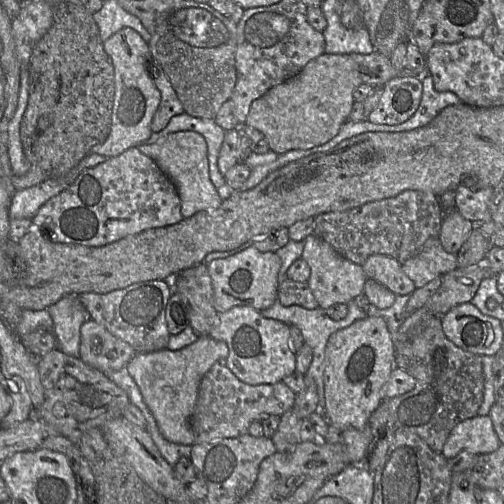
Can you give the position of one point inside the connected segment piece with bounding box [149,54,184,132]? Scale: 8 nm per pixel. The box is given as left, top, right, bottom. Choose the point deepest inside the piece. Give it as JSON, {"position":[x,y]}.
{"position":[170,105]}

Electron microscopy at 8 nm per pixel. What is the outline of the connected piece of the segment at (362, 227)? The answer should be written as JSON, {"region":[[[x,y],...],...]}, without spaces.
{"region":[[[405,190],[395,197],[368,202],[343,212],[319,214],[315,217],[313,233],[355,264],[363,266],[374,254],[390,256],[402,264],[417,255],[428,239],[439,237],[444,217],[436,195]]]}

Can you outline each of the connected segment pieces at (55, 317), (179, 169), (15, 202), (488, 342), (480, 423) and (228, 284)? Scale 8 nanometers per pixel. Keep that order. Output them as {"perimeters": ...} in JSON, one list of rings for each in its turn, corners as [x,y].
{"perimeters":[[[[69,294],[47,308],[54,323],[58,347],[66,355],[79,358],[81,326],[90,319],[79,294]]],[[[195,131],[170,133],[151,144],[140,144],[139,151],[156,162],[159,168],[174,183],[181,200],[181,214],[188,218],[205,209],[218,208],[222,199],[209,175],[207,143],[205,138]]],[[[90,153],[65,176],[61,178],[47,178],[37,185],[16,190],[9,207],[9,218],[32,218],[46,201],[71,185],[82,170],[94,167],[107,159],[106,156]]],[[[472,303],[455,306],[441,319],[444,334],[459,348],[479,356],[492,356],[501,351],[502,322],[483,314]]],[[[477,415],[454,426],[441,454],[447,460],[462,451],[481,455],[497,450],[500,445],[491,418]]],[[[253,245],[226,258],[212,260],[208,263],[208,272],[213,284],[215,309],[223,313],[235,306],[250,306],[258,311],[269,308],[277,300],[280,267],[281,259],[276,252],[262,252]]]]}

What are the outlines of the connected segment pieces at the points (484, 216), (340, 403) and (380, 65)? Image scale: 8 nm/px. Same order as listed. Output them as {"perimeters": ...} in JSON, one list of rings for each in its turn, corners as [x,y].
{"perimeters":[[[[460,184],[455,190],[455,209],[472,223],[481,224],[489,222],[491,215],[491,200],[493,188],[473,190],[464,184]]],[[[367,316],[330,335],[325,349],[324,409],[328,423],[362,429],[384,399],[382,387],[395,368],[396,351],[386,321]]],[[[379,52],[371,54],[326,54],[308,62],[305,67],[294,77],[269,89],[263,96],[252,101],[245,124],[261,131],[266,137],[269,147],[277,154],[282,154],[292,149],[310,149],[322,145],[337,135],[342,125],[349,120],[354,100],[354,90],[361,84],[373,87],[382,87],[396,77],[411,76],[421,82],[430,75],[427,68],[421,72],[414,72],[407,68],[396,69],[390,58]]]]}

